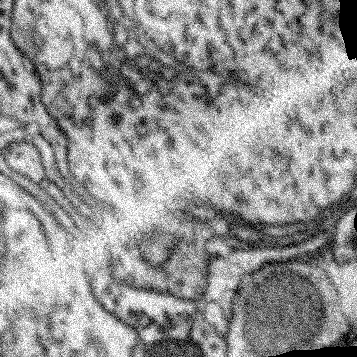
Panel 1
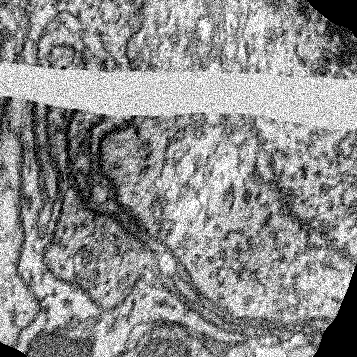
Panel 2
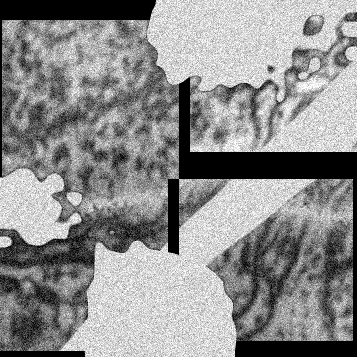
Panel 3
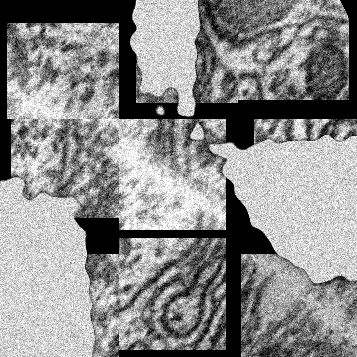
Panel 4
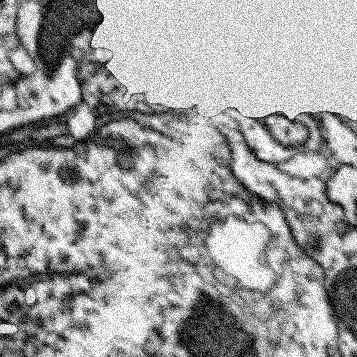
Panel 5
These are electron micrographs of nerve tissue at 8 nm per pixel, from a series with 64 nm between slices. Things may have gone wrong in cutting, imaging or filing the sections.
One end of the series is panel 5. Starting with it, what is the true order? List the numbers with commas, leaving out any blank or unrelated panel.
5, 3, 2, 1, 4

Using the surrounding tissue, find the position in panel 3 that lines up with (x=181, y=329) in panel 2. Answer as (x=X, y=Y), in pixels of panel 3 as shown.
(x=33, y=286)

